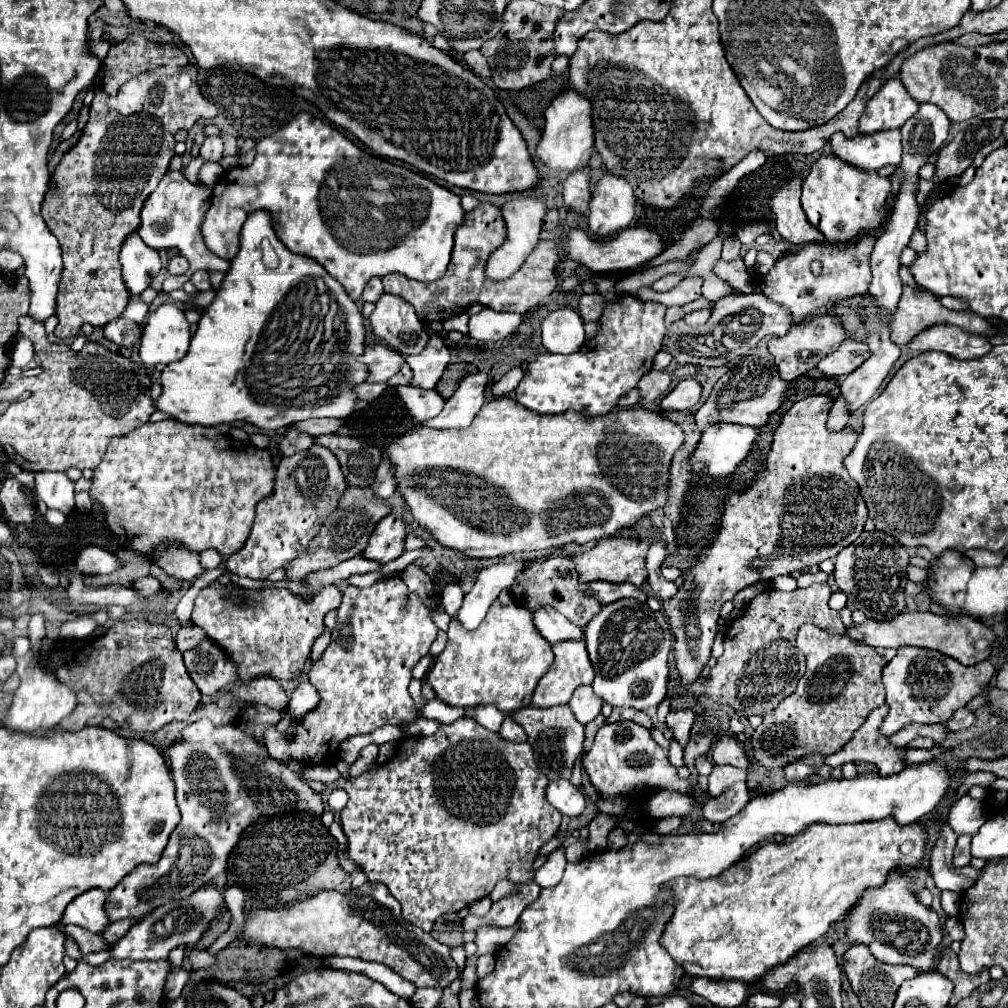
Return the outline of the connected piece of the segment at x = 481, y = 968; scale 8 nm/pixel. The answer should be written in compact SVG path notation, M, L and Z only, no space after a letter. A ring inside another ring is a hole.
M482 955L482 957L478 957L478 977L484 977L484 975L492 973L494 961L496 961L494 955Z

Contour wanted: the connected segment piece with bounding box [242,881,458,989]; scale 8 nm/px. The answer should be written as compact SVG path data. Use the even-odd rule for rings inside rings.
M366 881L358 887L358 895L352 891L348 895L336 893L336 891L320 891L320 895L314 895L310 899L304 899L290 908L258 909L248 913L246 927L242 937L248 941L260 941L268 947L278 949L300 949L306 955L314 957L360 957L364 961L378 961L394 969L404 979L412 981L416 987L450 987L450 983L458 977L458 967L450 957L450 949L432 939L430 933L424 933L410 923L406 923L400 915L400 903L390 895L386 885Z

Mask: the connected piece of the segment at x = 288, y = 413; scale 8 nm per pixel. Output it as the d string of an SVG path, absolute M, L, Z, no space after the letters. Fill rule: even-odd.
M264 211L248 215L242 227L240 251L230 265L232 267L226 273L212 305L202 313L198 331L190 341L188 355L166 365L162 371L162 395L156 401L156 409L170 413L174 419L188 425L210 427L218 423L246 421L264 431L290 427L304 419L350 417L356 411L358 401L354 387L364 383L368 377L364 363L356 359L364 353L366 329L360 309L346 295L344 287L310 257L288 251L274 233L272 217ZM264 237L270 239L278 253L280 265L276 269L268 269L262 263Z

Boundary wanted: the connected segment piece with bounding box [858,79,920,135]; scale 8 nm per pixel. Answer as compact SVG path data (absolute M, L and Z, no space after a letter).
M890 79L882 85L882 89L868 101L864 115L860 117L858 131L862 135L870 135L882 129L898 129L912 115L916 115L920 103L908 97L900 79Z

